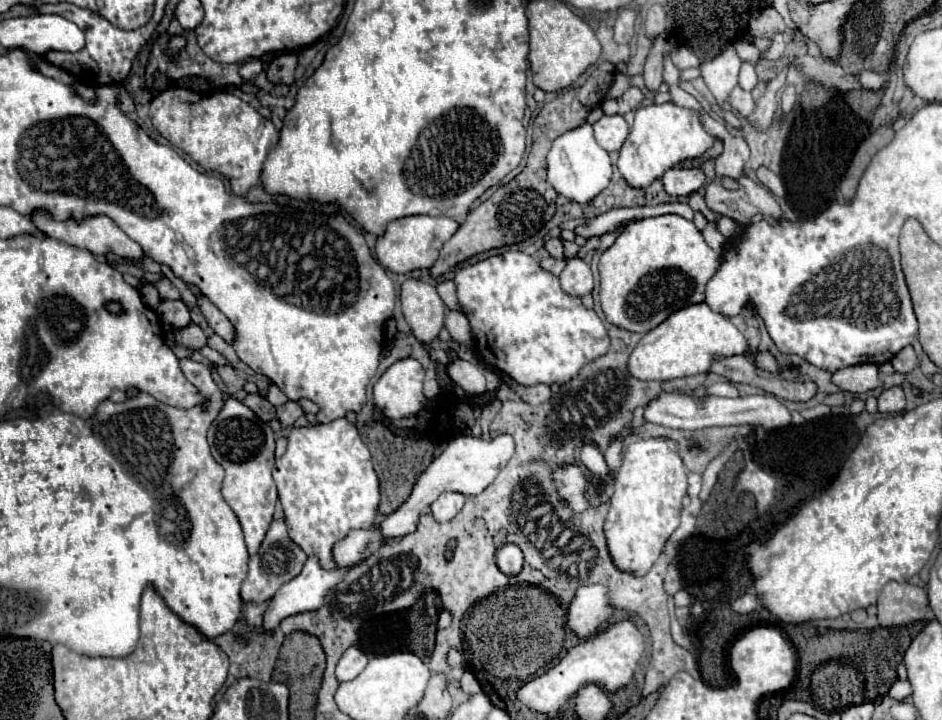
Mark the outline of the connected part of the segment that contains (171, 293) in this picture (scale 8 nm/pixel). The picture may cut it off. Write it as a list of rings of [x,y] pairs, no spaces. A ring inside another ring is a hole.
[[[167,278],[157,280],[157,282],[155,282],[155,288],[159,290],[159,296],[161,296],[161,298],[169,298],[169,300],[177,300],[177,298],[181,298],[181,296],[179,296],[179,290],[177,290]]]

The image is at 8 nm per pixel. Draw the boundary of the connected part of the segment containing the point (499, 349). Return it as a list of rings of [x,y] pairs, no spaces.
[[[503,252],[491,258],[485,258],[473,266],[461,268],[455,274],[457,302],[461,312],[471,324],[475,338],[475,348],[487,364],[499,368],[515,382],[523,386],[535,384],[567,384],[579,374],[579,370],[605,356],[609,352],[611,340],[595,310],[587,310],[579,296],[571,296],[561,290],[559,278],[541,268],[539,260],[525,252]]]

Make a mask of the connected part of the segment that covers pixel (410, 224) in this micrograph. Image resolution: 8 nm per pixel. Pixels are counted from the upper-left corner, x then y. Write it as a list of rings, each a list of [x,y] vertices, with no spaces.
[[[405,216],[387,224],[383,236],[377,238],[375,254],[381,266],[391,272],[407,274],[411,270],[431,268],[439,256],[439,250],[445,240],[449,240],[457,232],[459,224],[449,216]]]

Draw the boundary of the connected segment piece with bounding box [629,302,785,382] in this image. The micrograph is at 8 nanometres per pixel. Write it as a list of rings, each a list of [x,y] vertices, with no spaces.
[[[701,302],[701,304],[693,304],[673,312],[665,322],[649,330],[637,344],[635,352],[629,356],[629,372],[641,380],[665,382],[665,380],[705,374],[711,370],[711,364],[715,358],[729,358],[729,356],[747,356],[753,360],[755,368],[771,374],[779,374],[785,368],[767,350],[751,352],[747,338],[729,322],[729,318],[717,312],[711,312],[709,306]]]

